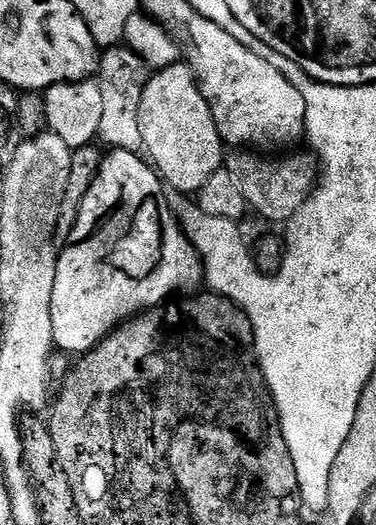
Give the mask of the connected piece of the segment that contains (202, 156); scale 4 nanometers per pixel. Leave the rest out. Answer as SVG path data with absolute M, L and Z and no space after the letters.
M181 62L169 68L161 68L149 75L138 109L138 126L144 143L143 151L152 167L156 169L161 181L169 189L177 188L180 192L199 193L200 188L206 186L206 182L210 182L210 178L221 171L225 163L224 139L218 134L218 126L214 122L210 106L202 94L200 85L196 82L195 74L187 63Z

